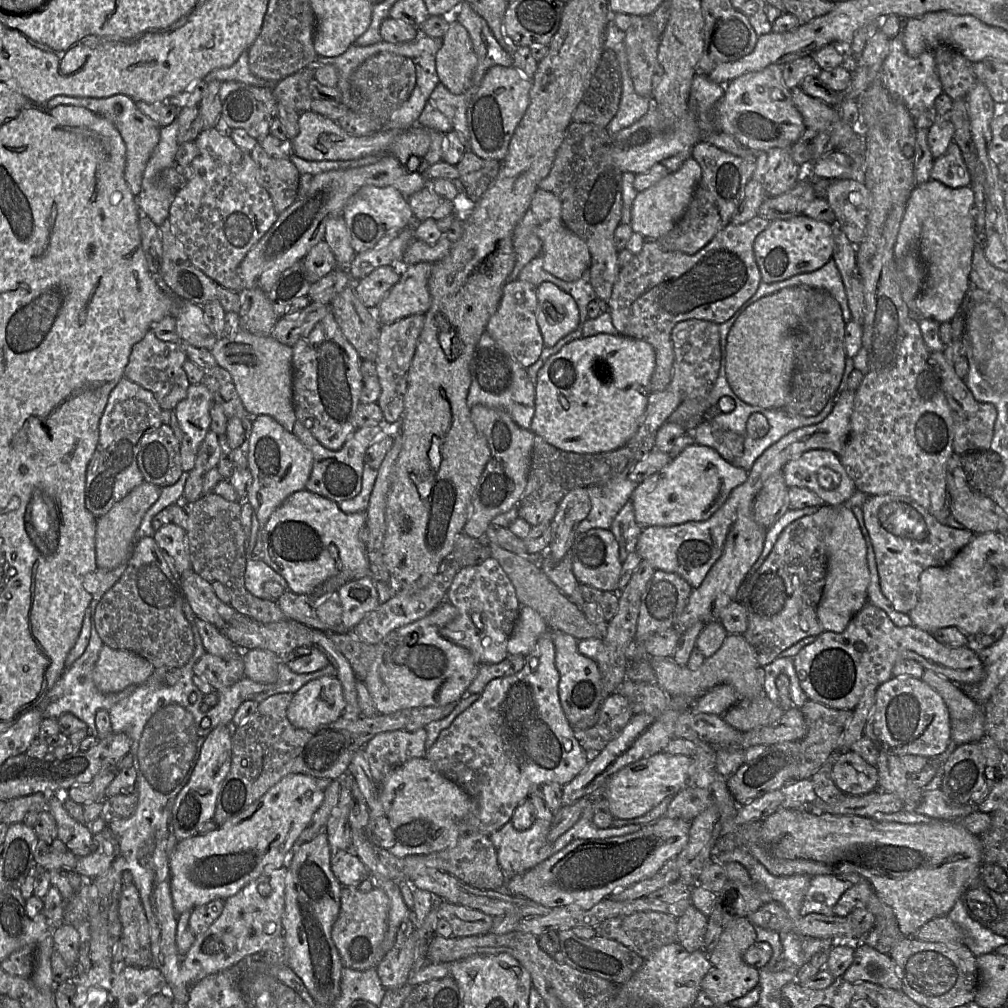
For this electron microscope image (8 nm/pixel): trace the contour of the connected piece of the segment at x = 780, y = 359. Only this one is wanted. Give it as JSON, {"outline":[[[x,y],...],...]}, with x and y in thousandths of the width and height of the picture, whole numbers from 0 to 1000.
{"outline":[[[786,284],[755,295],[725,324],[719,346],[719,368],[725,386],[739,400],[758,406],[777,406],[781,400],[789,362],[788,334],[806,288]]]}

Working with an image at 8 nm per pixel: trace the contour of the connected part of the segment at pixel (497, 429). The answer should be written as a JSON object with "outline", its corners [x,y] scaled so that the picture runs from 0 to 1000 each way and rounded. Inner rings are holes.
{"outline":[[[469,403],[467,416],[472,426],[481,433],[487,452],[469,488],[467,510],[459,523],[459,529],[480,535],[481,527],[491,512],[514,502],[523,481],[532,432],[527,427],[515,424],[502,408],[496,406]]]}

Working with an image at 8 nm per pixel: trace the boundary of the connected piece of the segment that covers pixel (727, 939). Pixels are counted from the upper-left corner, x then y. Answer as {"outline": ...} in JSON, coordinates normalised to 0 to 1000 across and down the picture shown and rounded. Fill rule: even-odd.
{"outline":[[[741,910],[724,915],[715,926],[709,939],[702,944],[705,960],[695,973],[695,990],[703,997],[718,997],[739,987],[752,977],[754,960],[744,958],[737,952],[737,945],[750,932],[748,918]]]}

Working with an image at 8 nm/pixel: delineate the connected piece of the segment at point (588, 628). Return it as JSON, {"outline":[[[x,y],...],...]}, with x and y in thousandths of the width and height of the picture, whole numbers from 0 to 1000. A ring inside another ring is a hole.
{"outline":[[[482,539],[484,539],[486,544],[487,554],[493,556],[509,579],[517,601],[521,600],[533,606],[547,625],[558,626],[572,635],[583,633],[595,633],[597,635],[598,622],[600,621],[591,621],[585,618],[575,603],[565,596],[564,593],[548,578],[536,561],[532,561],[526,554],[522,554],[522,552],[515,552],[493,540]]]}

